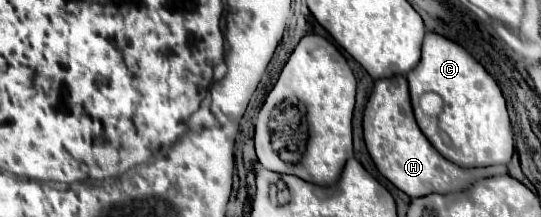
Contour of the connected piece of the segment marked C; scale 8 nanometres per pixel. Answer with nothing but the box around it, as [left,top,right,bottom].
[407,33,515,167]

